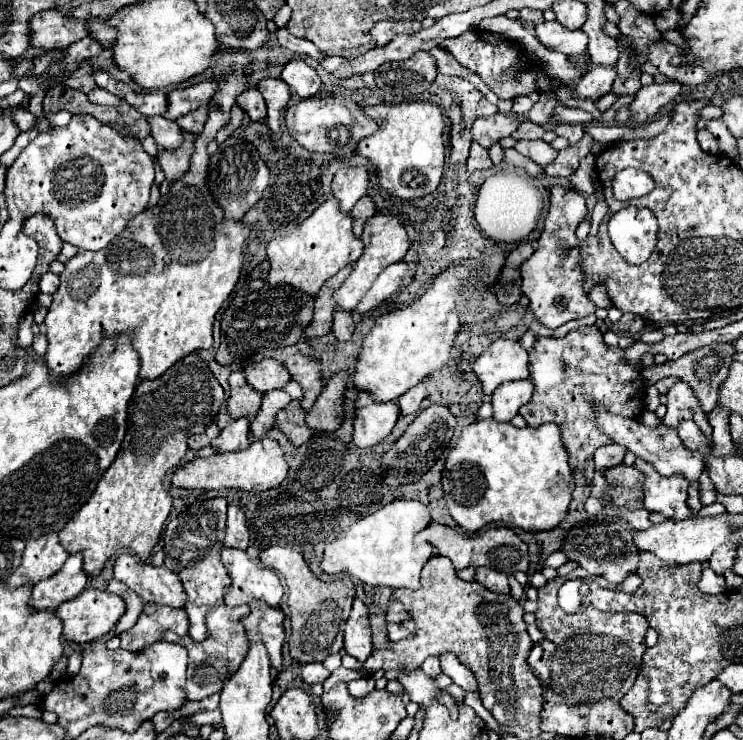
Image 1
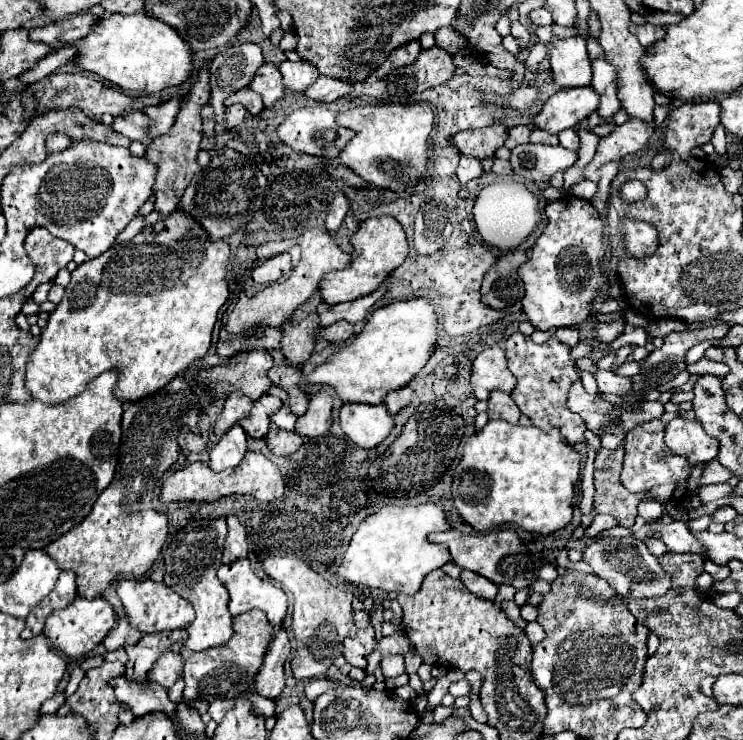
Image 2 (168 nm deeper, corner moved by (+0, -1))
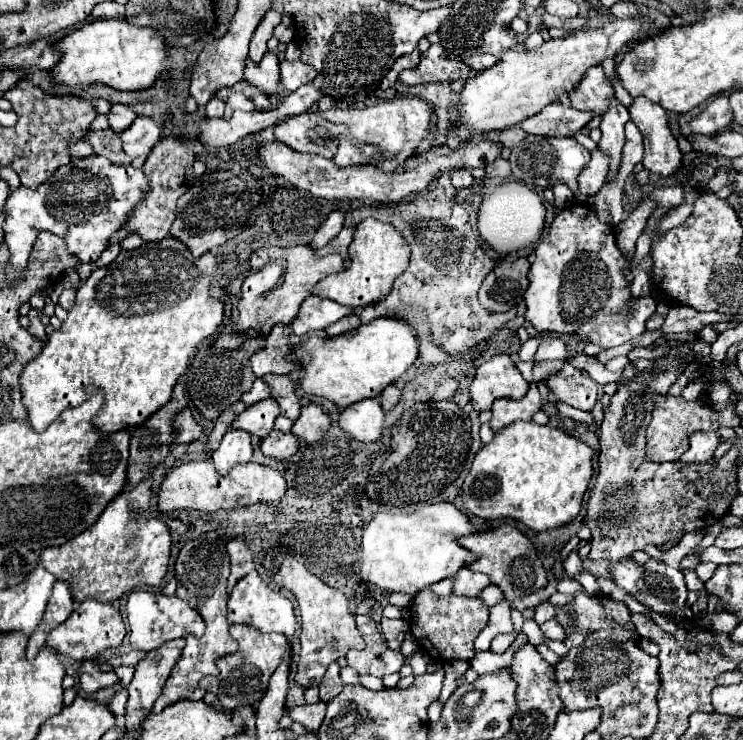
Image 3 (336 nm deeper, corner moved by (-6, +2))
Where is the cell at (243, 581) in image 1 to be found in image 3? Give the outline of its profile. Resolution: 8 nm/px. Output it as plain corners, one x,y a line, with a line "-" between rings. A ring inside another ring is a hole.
250,572
234,586
232,596
228,600
228,620
230,620
230,624
248,624
260,632
266,632
266,634
278,632
288,638
296,632
296,616
294,616
292,602
286,596
274,592
258,576
258,572

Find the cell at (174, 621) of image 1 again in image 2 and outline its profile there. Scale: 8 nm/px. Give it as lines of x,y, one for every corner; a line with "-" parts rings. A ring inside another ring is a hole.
172,629
160,633
144,633
136,645
126,647
128,663
126,663
126,679
130,681
146,681
152,663
166,651
170,645
186,641
186,629

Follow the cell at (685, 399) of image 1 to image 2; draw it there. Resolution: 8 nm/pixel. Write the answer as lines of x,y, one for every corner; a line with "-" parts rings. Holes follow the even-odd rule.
678,411
676,417
666,425
666,431
664,431
664,433
666,433
666,435
664,435
666,447
672,449
672,451
676,451
676,455
686,457
692,465
702,463
702,461
712,461
712,459
716,459
716,455
718,455
718,443
716,443
716,439
708,437
708,435
704,433
704,429
700,427
698,421
688,421
688,419
684,419
680,413
682,413
682,411

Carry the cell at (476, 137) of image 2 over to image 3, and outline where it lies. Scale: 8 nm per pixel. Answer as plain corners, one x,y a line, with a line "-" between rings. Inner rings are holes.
488,140
480,142
470,142
462,144
456,152
450,152
450,148
444,146
434,146
424,154
410,156
404,166
396,168
394,172
384,172
372,164
362,164
362,166
350,166
350,168
338,168
332,160
326,160
322,156
314,154
302,154
294,152
292,148
286,148
284,144
278,142
262,142
258,146
258,158
262,164
268,168
272,176
280,176
288,180
294,188
306,190
316,198
358,198
358,200
376,200
376,202
398,202
406,198
408,194
424,192
434,178
438,178
444,172
460,170
460,168
484,168
490,162
494,162
500,156
502,144
494,144

